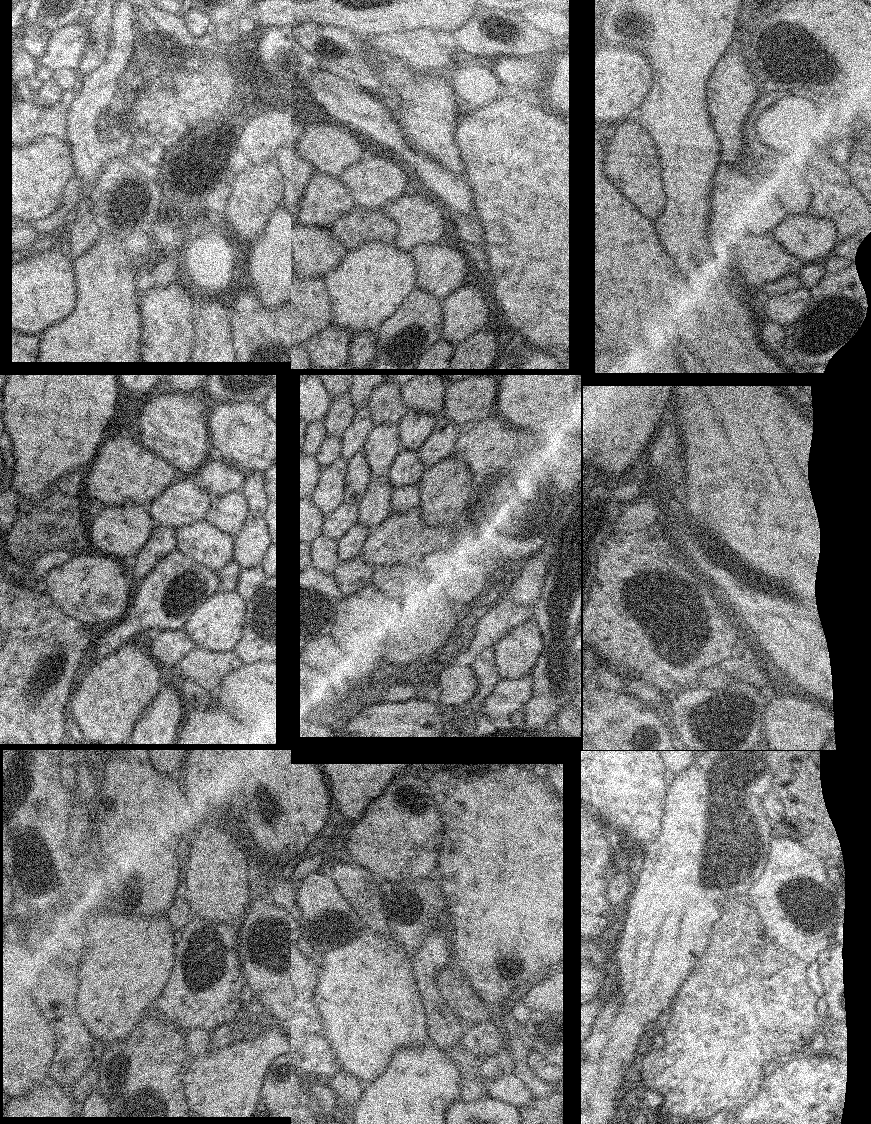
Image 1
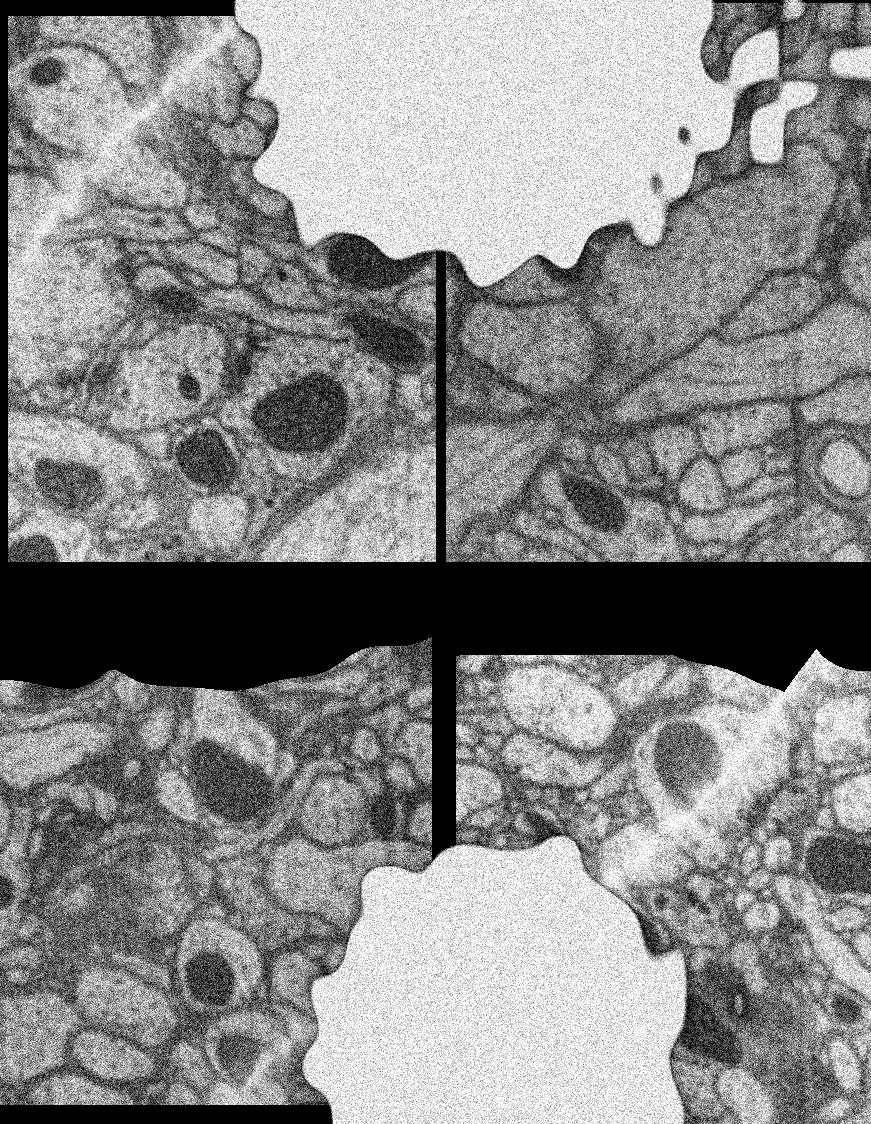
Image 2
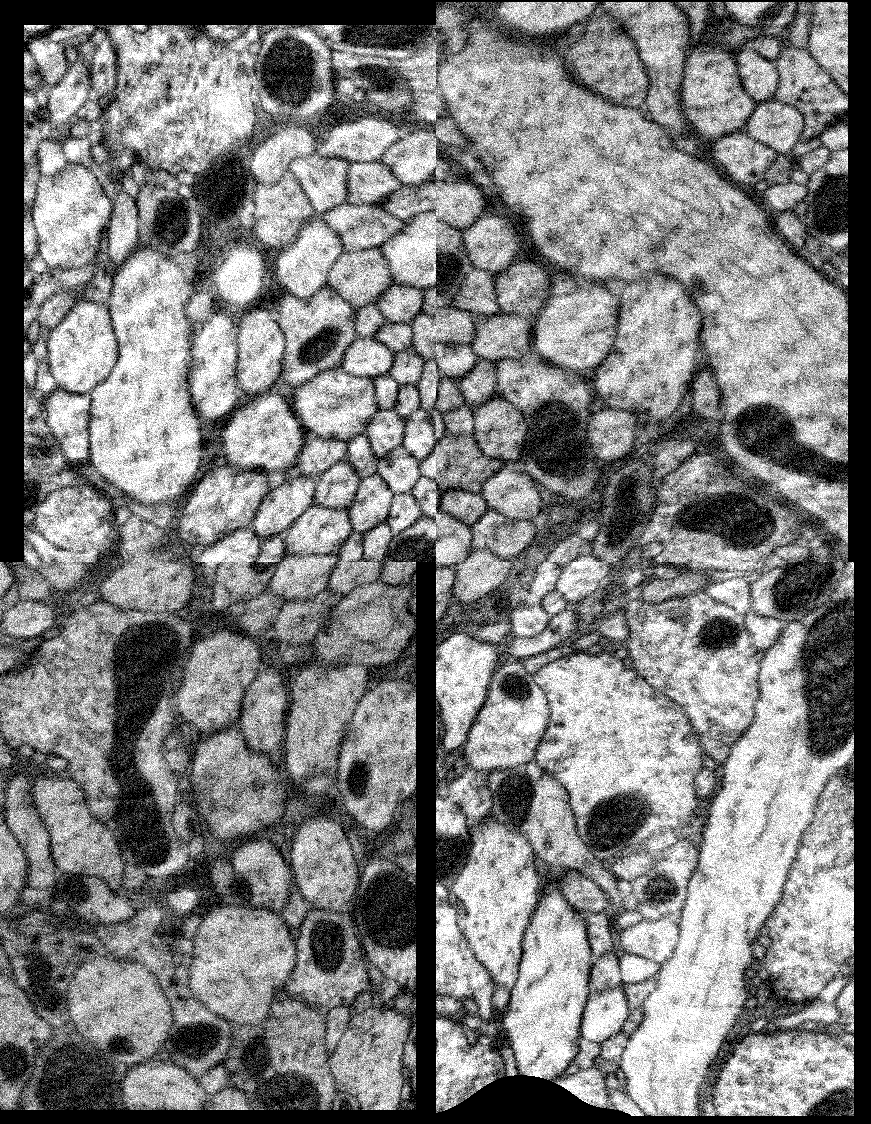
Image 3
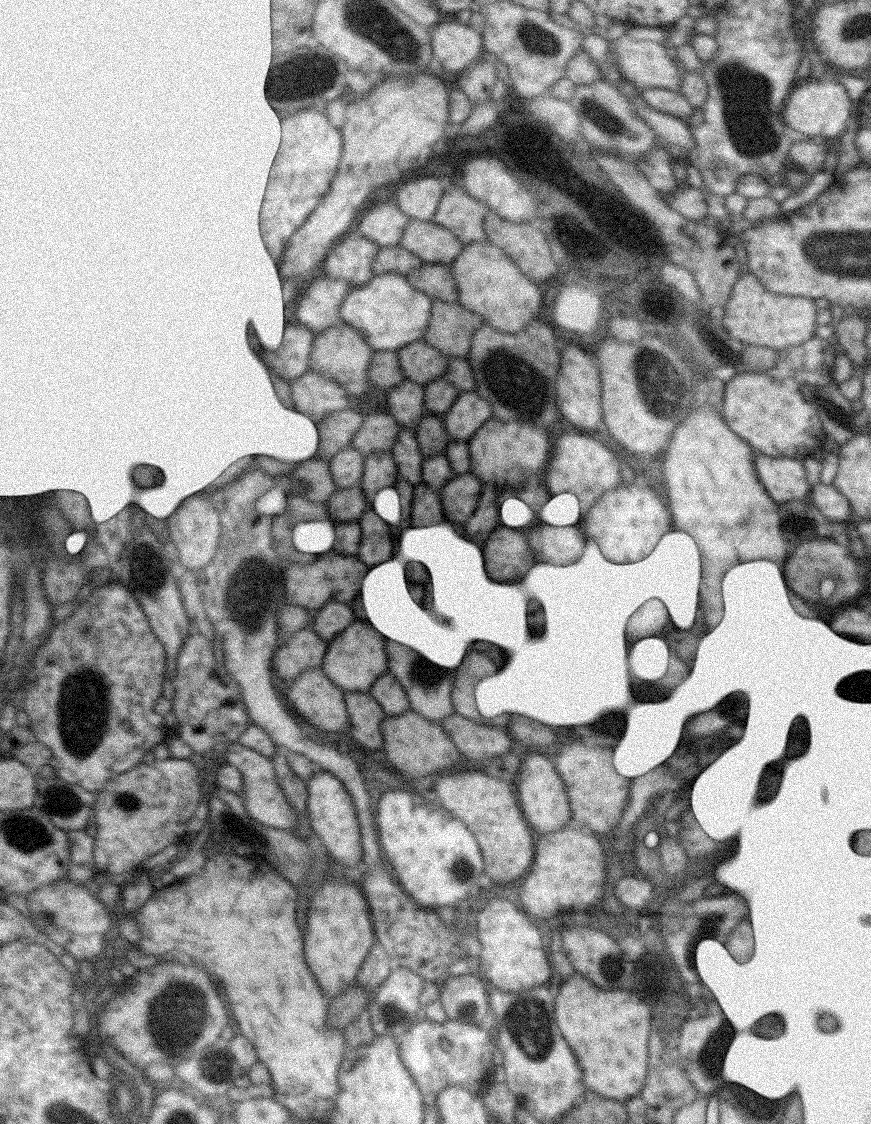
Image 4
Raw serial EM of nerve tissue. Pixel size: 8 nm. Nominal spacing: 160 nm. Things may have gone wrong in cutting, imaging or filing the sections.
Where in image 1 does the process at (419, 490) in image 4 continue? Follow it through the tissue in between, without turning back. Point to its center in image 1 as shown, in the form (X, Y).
(330, 495)

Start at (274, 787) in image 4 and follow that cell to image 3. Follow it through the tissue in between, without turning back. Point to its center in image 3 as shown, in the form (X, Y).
(579, 578)

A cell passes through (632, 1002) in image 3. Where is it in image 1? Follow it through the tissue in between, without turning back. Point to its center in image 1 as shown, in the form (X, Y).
(544, 1114)

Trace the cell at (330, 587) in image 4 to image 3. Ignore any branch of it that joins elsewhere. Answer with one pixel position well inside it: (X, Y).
(457, 463)

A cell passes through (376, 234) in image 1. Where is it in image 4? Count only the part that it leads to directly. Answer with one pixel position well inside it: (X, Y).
(396, 259)

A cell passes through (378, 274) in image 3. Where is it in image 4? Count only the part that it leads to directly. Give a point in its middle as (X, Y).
(450, 327)

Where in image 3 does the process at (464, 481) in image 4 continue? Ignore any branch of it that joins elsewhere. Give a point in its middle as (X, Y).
(386, 433)

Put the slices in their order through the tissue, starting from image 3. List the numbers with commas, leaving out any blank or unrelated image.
3, 1, 2, 4

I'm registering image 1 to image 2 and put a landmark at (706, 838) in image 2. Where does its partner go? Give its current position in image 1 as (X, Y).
(24, 123)

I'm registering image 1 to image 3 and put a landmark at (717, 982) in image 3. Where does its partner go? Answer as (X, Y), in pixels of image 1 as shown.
(611, 1103)

